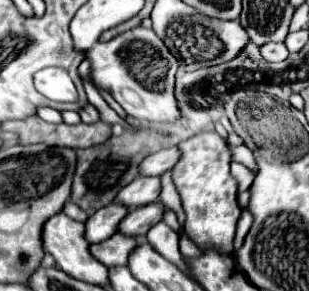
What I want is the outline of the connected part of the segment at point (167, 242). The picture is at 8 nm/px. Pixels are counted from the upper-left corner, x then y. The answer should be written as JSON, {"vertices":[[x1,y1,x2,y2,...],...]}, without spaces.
{"vertices":[[158,222,158,224,156,224,154,228,150,228,150,232,146,234,146,240,150,242,152,248,156,248,156,252,160,252,164,258,168,258,170,262,174,262,176,266,184,268,186,274,190,274,190,272,188,272,188,266,184,264,184,258,182,258,182,254,180,254,180,250,178,250,178,240,176,240,176,238,178,238,176,232,174,232,170,226,166,226,164,222]]}

